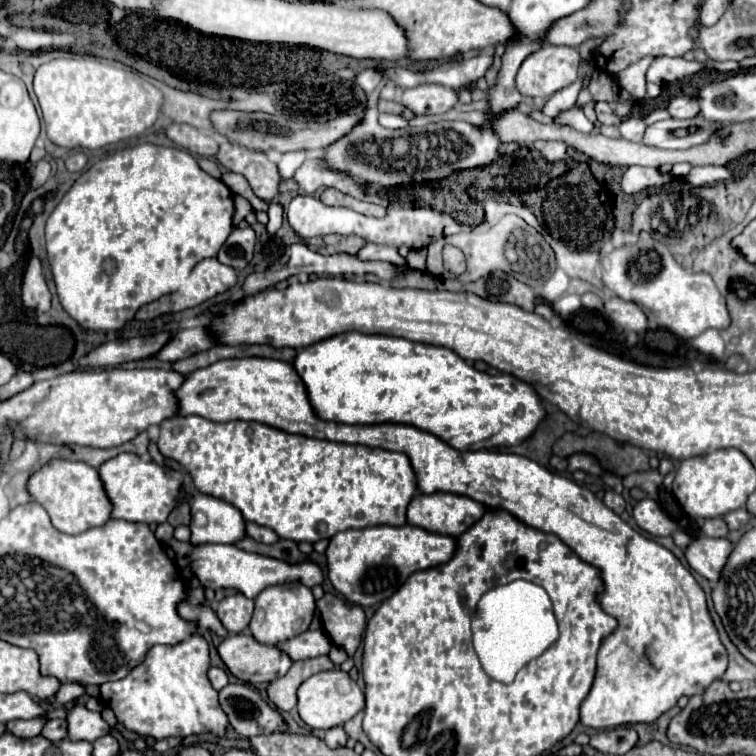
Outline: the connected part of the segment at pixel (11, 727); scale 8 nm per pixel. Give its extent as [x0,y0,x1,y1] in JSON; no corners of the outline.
[6,718,44,738]

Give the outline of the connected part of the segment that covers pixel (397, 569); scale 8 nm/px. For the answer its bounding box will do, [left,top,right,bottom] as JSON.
[326,526,456,606]

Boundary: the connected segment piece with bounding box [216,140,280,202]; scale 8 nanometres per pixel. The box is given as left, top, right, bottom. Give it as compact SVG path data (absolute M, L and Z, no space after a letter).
M222 140L216 158L224 168L246 176L258 198L270 202L278 194L280 188L278 166L272 160L268 160L266 154L252 152L240 148L238 144L230 144L228 140Z

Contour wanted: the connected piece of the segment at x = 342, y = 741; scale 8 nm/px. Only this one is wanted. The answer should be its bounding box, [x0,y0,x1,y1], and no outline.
[324,726,346,748]

